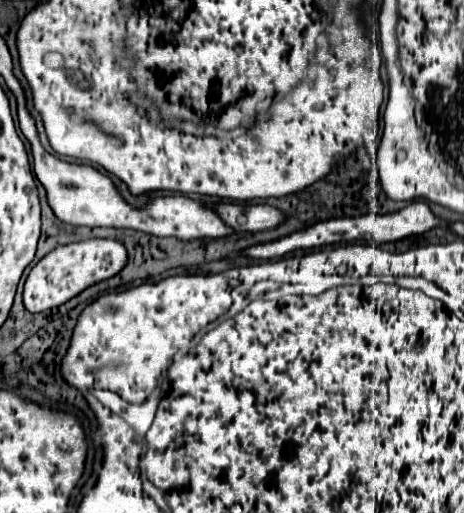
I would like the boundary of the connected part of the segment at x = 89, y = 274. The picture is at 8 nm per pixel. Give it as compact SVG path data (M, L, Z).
M82 240L58 246L48 252L28 274L24 282L24 306L28 312L38 314L66 304L92 284L116 276L126 266L126 248L116 240Z

